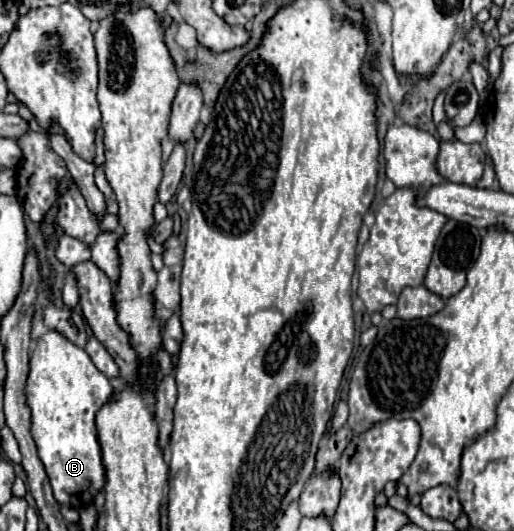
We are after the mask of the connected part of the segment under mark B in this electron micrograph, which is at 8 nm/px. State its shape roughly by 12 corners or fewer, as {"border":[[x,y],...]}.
{"border":[[57,331],[29,361],[31,435],[59,505],[105,485],[95,413],[113,399]]}

